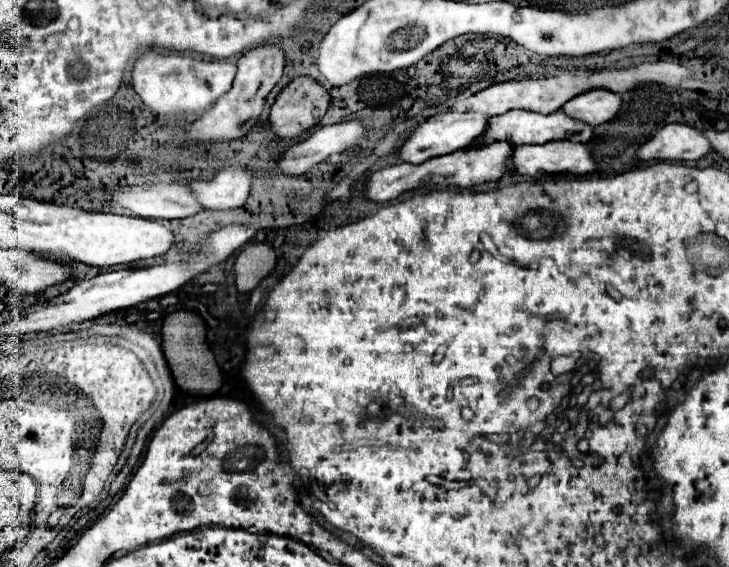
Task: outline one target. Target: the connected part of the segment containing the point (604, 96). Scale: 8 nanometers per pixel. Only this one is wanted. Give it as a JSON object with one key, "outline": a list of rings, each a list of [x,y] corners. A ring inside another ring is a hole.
{"outline":[[[592,89],[588,93],[576,95],[560,111],[564,111],[568,117],[574,117],[596,127],[610,121],[620,111],[620,105],[622,105],[620,95],[606,89]]]}

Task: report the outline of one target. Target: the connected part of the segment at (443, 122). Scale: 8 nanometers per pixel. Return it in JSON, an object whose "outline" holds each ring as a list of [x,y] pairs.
{"outline":[[[436,113],[430,119],[426,119],[422,125],[416,127],[416,131],[404,141],[404,145],[398,149],[398,157],[406,163],[424,163],[426,159],[448,155],[456,149],[468,147],[478,135],[486,129],[486,115],[480,113]]]}

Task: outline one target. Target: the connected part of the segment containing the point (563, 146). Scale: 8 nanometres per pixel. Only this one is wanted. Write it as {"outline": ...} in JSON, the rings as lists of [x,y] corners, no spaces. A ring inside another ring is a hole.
{"outline":[[[550,141],[544,145],[520,145],[512,149],[512,171],[542,177],[548,173],[586,175],[596,169],[590,149],[574,141]]]}

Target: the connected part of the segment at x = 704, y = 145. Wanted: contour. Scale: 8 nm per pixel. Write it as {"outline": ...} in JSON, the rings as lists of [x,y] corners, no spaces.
{"outline":[[[670,123],[662,127],[652,139],[642,143],[636,151],[640,161],[696,161],[710,153],[710,143],[700,129]]]}

